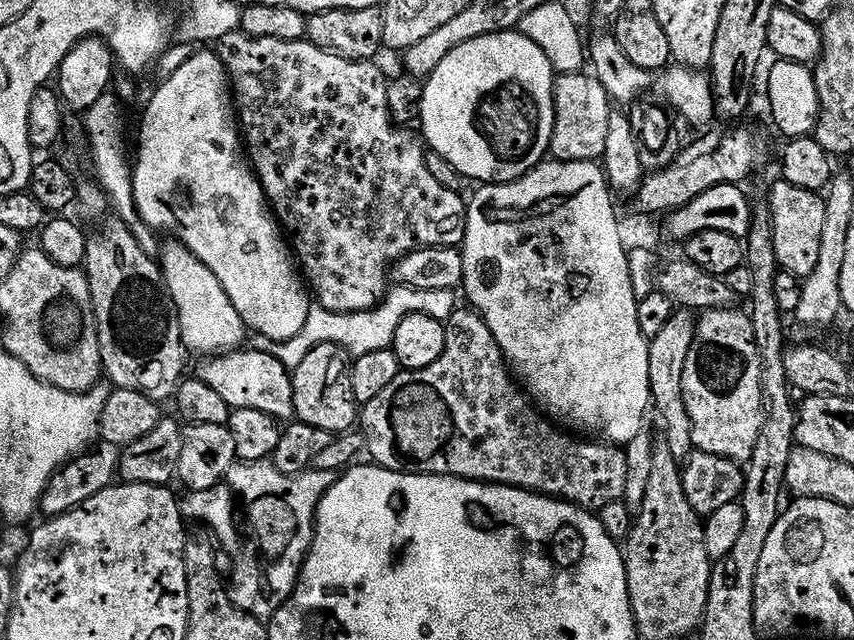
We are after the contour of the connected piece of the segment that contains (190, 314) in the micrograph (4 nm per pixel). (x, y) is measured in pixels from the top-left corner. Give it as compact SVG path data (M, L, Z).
M173 242L165 250L164 260L162 258L162 280L168 283L167 295L176 305L184 330L184 343L193 353L228 352L250 336L249 329L245 328L238 310L234 310L218 278L214 278L211 270L183 244Z

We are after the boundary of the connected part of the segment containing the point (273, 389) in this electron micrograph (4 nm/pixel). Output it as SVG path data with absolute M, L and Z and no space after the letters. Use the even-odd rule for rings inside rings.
M244 348L241 352L216 356L205 362L202 379L227 402L229 409L262 410L277 418L283 417L283 412L293 411L289 369L271 351L259 352L256 348Z

